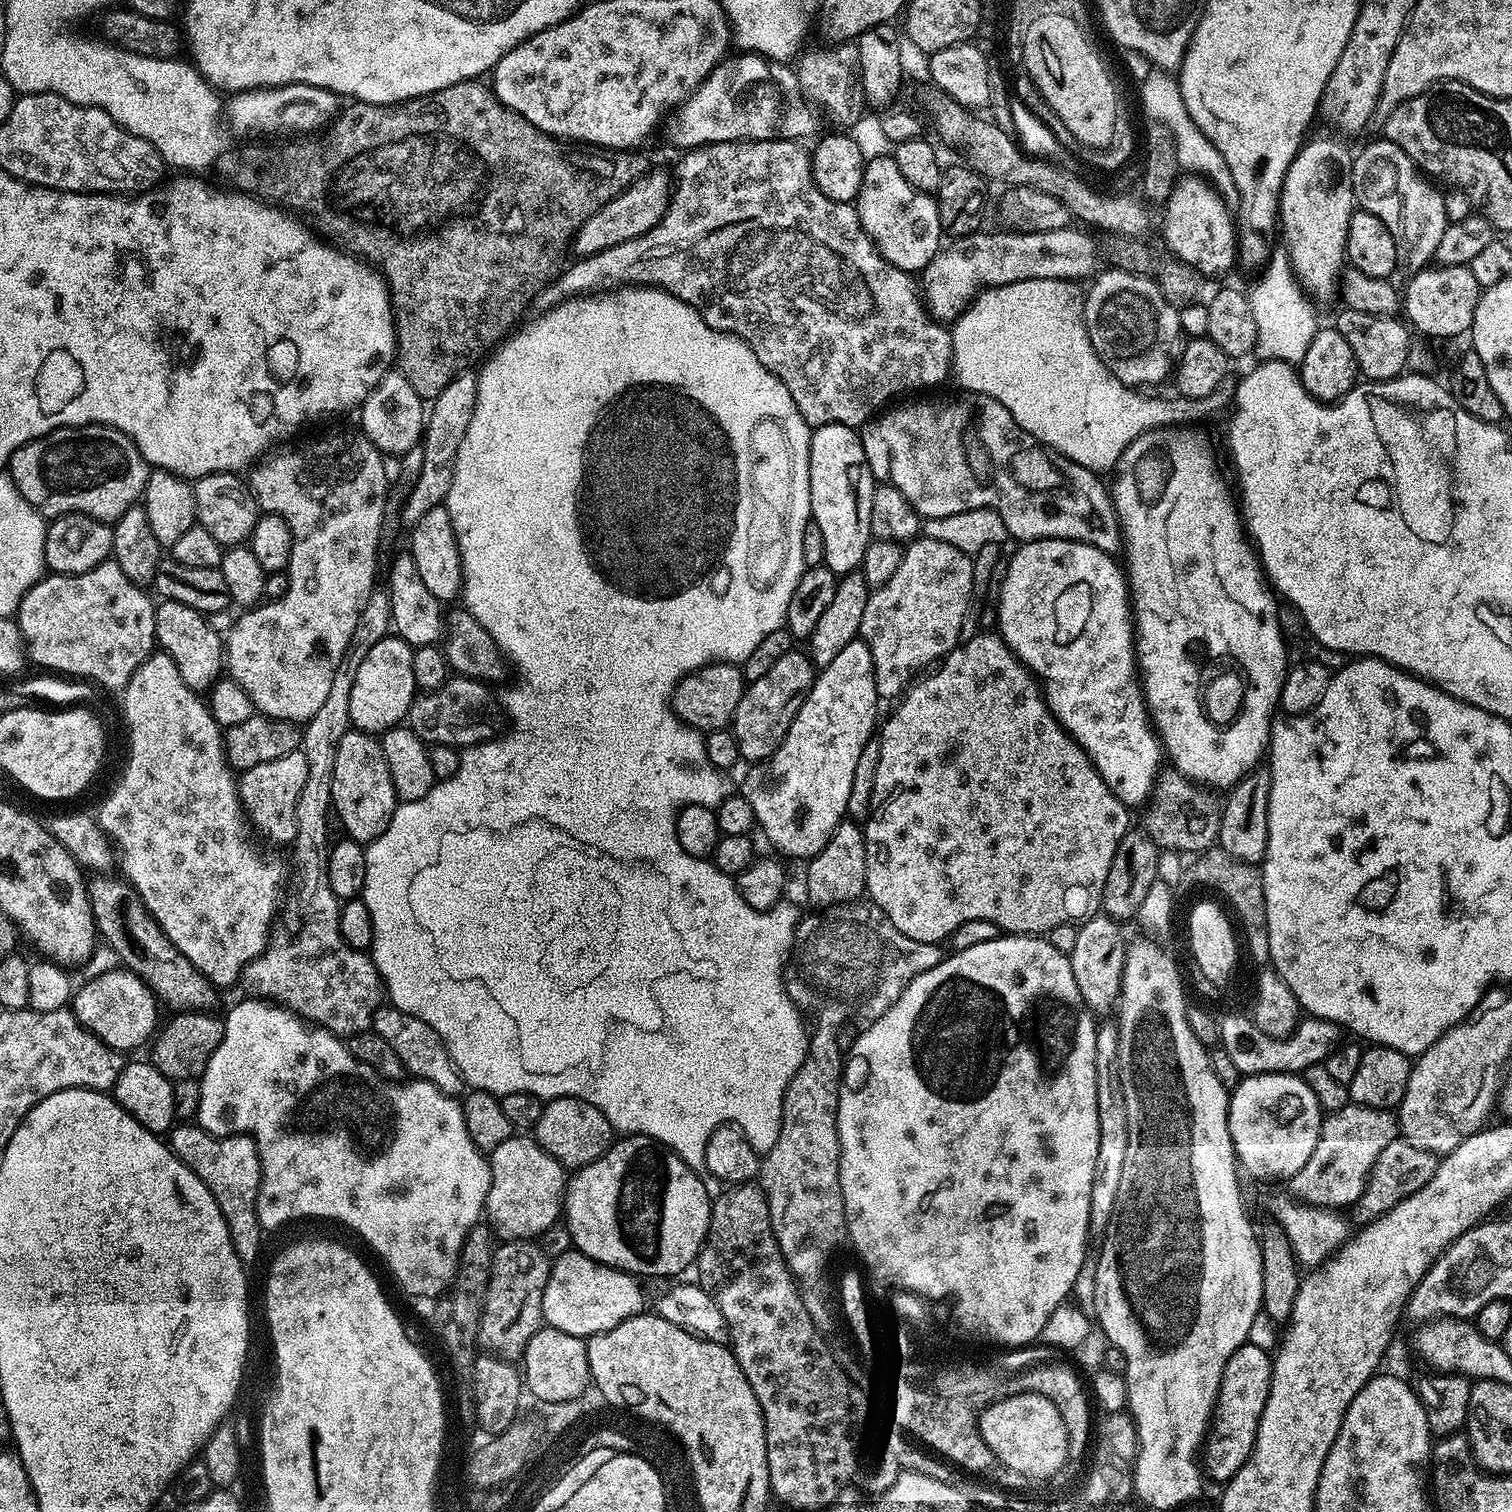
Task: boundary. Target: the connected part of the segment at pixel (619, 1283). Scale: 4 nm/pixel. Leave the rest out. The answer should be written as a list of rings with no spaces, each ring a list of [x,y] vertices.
[[[571,1250],[551,1261],[546,1290],[542,1294],[544,1324],[581,1338],[618,1326],[630,1316],[641,1315],[637,1277],[608,1264],[599,1264],[584,1252]]]

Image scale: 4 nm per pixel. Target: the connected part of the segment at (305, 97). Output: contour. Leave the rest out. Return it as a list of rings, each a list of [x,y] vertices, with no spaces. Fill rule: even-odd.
[[[284,84],[280,88],[252,88],[248,92],[237,92],[227,101],[226,116],[232,119],[232,128],[244,138],[284,138],[289,134],[316,134],[325,126],[331,125],[338,115],[338,97],[336,93],[310,86],[309,84]]]

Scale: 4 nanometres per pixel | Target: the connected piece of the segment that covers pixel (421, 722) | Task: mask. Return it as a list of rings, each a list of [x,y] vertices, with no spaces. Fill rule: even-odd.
[[[466,676],[449,678],[441,688],[417,695],[406,717],[407,727],[429,746],[445,744],[463,750],[474,744],[487,744],[489,740],[497,739],[506,732],[505,705],[496,701],[491,690],[487,683],[470,680]]]

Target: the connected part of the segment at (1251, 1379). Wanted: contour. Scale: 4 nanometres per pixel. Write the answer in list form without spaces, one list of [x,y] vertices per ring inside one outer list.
[[[1246,1343],[1234,1350],[1230,1362],[1226,1362],[1226,1370],[1220,1383],[1220,1399],[1216,1402],[1214,1423],[1210,1428],[1204,1456],[1206,1472],[1211,1479],[1213,1476],[1219,1482],[1231,1480],[1252,1456],[1262,1410],[1266,1410],[1270,1394],[1272,1361],[1273,1357],[1268,1350]]]

